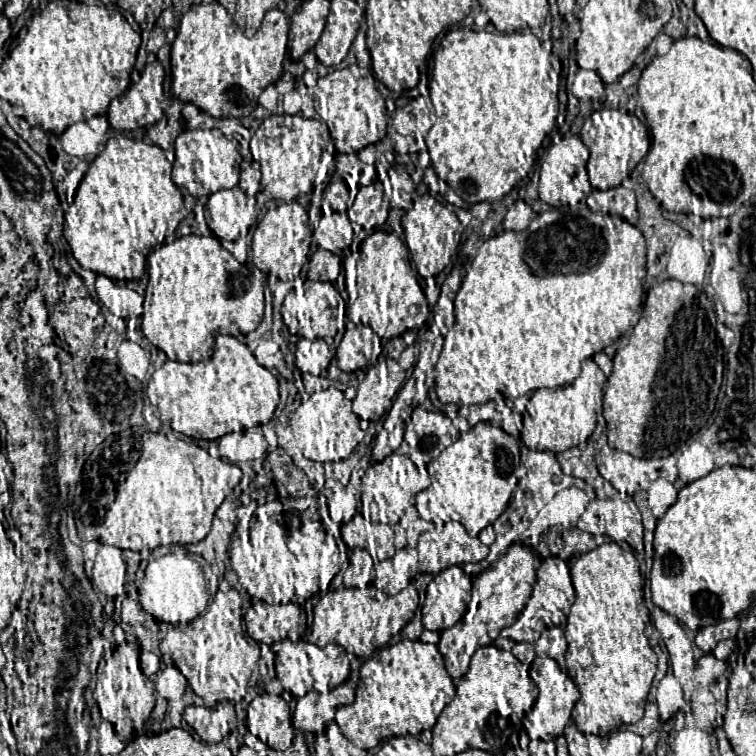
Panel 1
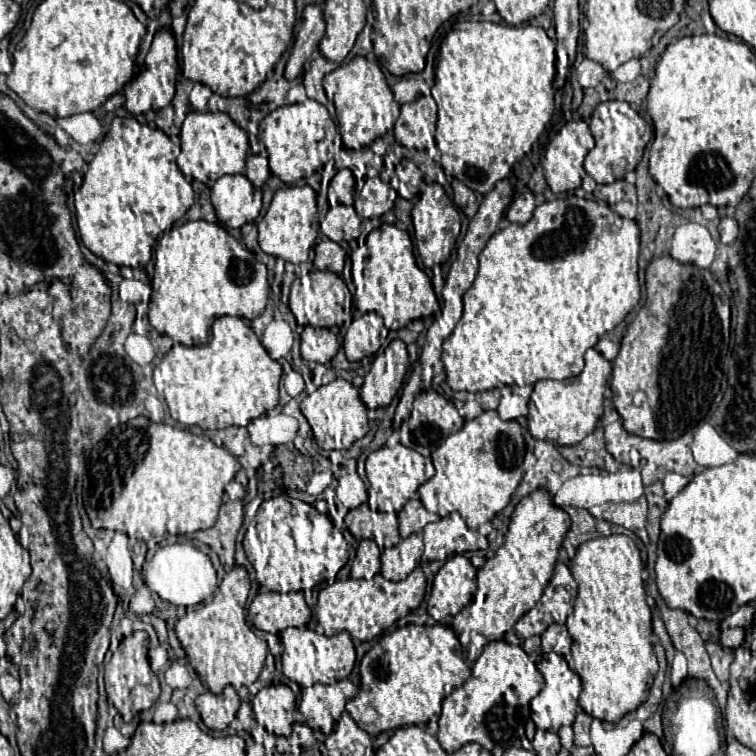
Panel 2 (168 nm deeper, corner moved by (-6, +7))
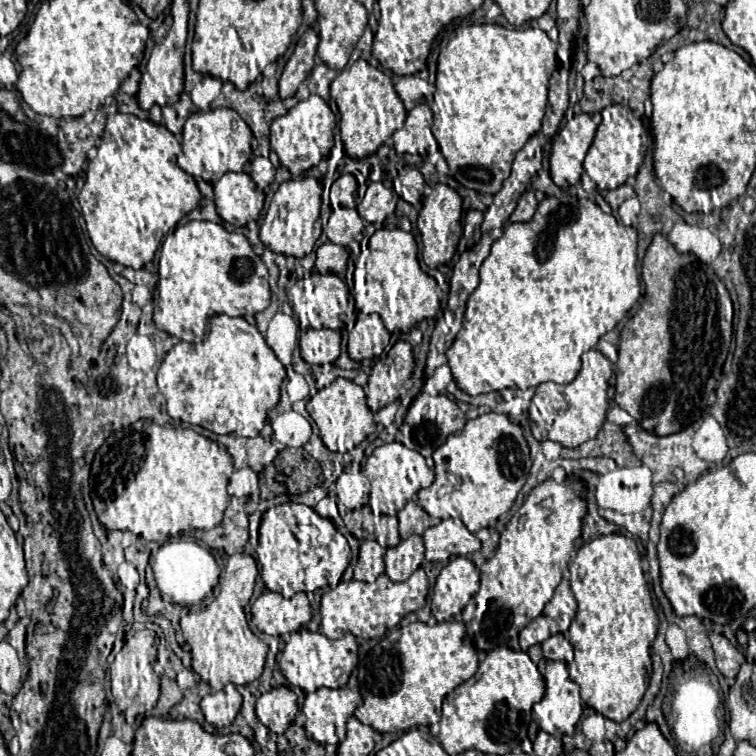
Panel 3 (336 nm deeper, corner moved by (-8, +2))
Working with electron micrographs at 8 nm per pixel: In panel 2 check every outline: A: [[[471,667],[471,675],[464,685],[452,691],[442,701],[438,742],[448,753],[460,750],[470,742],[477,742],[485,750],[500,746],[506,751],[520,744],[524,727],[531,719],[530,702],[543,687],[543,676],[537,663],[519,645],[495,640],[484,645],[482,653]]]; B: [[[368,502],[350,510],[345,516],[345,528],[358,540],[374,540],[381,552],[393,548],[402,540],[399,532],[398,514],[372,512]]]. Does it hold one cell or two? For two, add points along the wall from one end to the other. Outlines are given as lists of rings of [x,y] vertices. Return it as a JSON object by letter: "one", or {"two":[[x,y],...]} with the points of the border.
{"A":"one","B":"one"}

